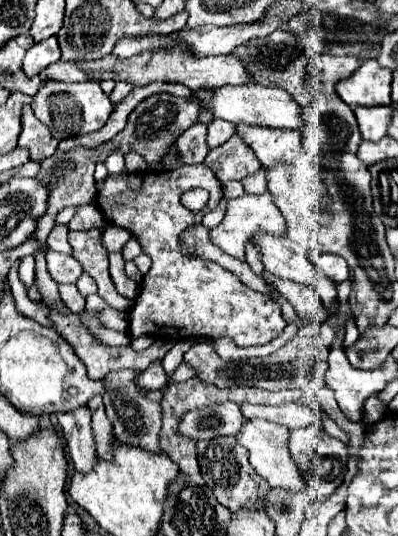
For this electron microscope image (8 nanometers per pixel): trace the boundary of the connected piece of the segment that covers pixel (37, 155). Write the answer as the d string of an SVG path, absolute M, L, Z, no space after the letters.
M26 107L22 111L22 133L18 145L30 151L32 161L42 161L44 157L52 157L59 144L57 139L50 135L50 131L34 117L32 109Z

